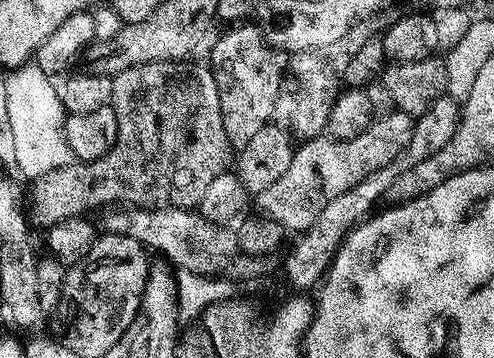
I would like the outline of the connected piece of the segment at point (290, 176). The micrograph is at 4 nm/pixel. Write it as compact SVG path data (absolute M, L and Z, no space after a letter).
M393 112L377 117L366 132L353 138L319 136L303 141L293 153L290 168L286 168L286 172L282 172L282 176L278 176L278 180L274 180L274 184L258 196L258 202L264 209L261 211L273 221L283 224L285 231L310 229L330 200L350 192L350 188L362 184L367 177L399 157L410 140L413 125L413 115Z

